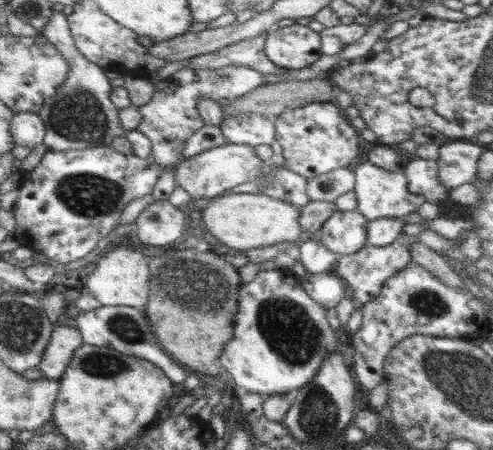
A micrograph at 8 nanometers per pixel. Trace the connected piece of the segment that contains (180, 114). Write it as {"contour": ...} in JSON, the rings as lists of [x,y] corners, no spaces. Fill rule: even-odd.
{"contour":[[[230,65],[216,70],[183,68],[165,80],[153,84],[154,96],[150,102],[138,107],[141,118],[138,120],[136,130],[140,130],[150,140],[154,162],[160,166],[160,177],[153,185],[151,194],[155,200],[168,201],[172,191],[177,188],[174,168],[182,158],[184,144],[196,130],[205,125],[198,112],[198,102],[202,98],[210,98],[221,107],[228,106],[244,94],[255,91],[258,86],[264,86],[264,82],[266,82],[265,74],[247,66]]]}

